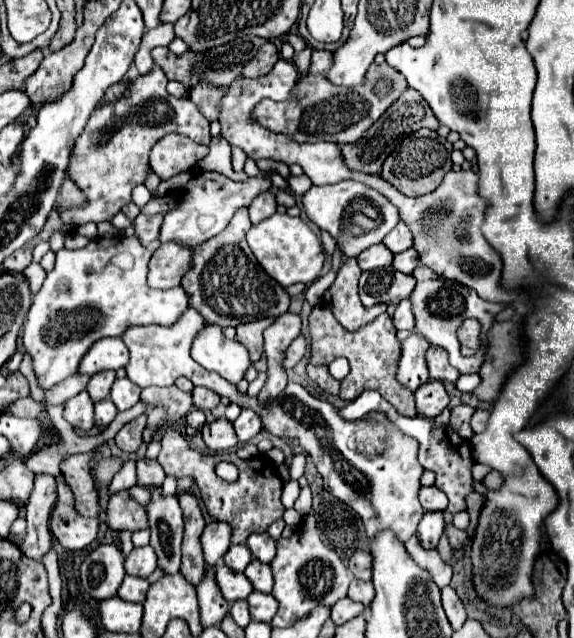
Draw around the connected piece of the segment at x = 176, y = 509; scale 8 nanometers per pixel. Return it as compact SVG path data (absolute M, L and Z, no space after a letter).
M150 488L152 504L148 506L148 522L152 530L150 546L158 556L158 568L164 574L180 570L180 542L182 542L182 510L176 496L162 496L160 488Z

